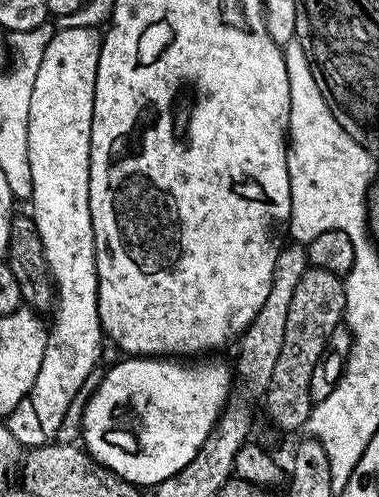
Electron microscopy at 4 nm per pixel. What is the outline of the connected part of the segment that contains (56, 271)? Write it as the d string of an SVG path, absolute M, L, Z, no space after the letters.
M76 26L75 29L57 29L54 37L44 51L44 58L41 59L40 70L37 71L36 82L33 83L32 102L29 103L28 117L28 161L32 170L32 196L28 201L32 209L32 215L36 222L36 230L40 230L40 242L44 242L44 254L48 261L51 280L55 287L55 307L52 316L54 324L49 327L43 361L40 362L40 372L36 374L36 381L33 382L33 388L30 391L30 399L37 413L37 419L44 433L49 438L55 437L55 434L62 426L62 420L68 412L70 402L74 400L76 392L86 380L92 368L101 363L102 346L106 344L105 335L102 330L102 323L99 320L99 286L98 275L96 274L96 242L94 241L94 231L92 230L92 214L88 206L88 178L90 177L90 143L92 142L92 110L94 109L94 95L96 94L96 70L100 66L100 50L102 49L103 33L95 28L85 28Z

